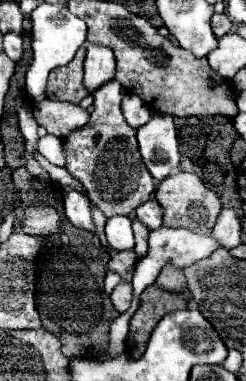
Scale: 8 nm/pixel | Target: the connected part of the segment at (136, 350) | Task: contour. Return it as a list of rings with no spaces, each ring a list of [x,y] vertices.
[[[150,284],[140,296],[140,308],[130,318],[130,334],[126,340],[126,352],[132,358],[140,358],[146,350],[148,338],[154,326],[172,310],[188,306],[188,298],[178,292],[162,290],[158,284]]]

